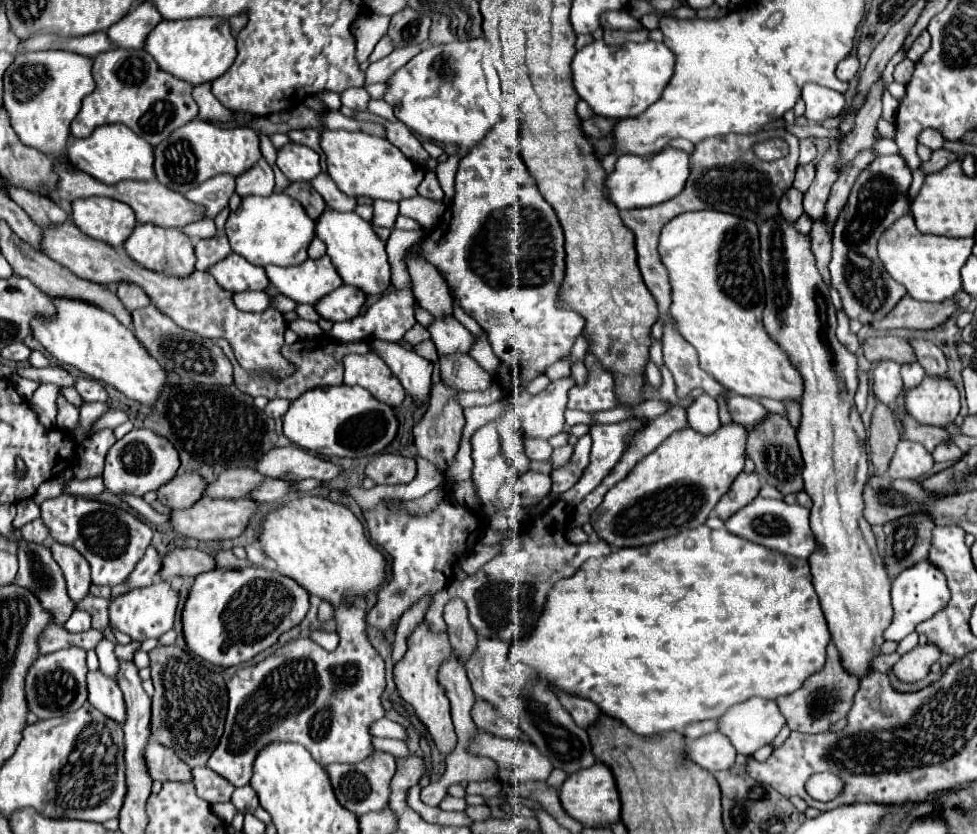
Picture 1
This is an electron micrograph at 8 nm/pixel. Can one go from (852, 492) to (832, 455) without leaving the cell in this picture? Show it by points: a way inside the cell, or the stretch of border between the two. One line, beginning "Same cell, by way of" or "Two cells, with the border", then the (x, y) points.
Same cell, by way of (846, 470)

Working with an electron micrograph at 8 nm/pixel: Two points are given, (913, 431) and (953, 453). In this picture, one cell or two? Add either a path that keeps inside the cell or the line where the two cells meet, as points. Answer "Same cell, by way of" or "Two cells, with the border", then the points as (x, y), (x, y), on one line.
Two cells, with the border (932, 453), (940, 444), (948, 443), (954, 440)

